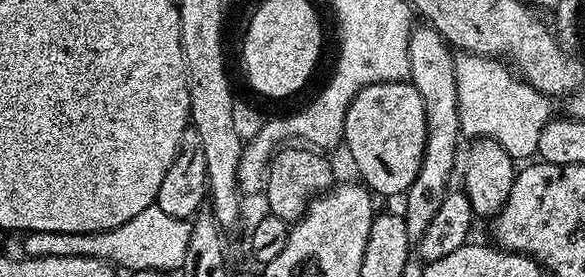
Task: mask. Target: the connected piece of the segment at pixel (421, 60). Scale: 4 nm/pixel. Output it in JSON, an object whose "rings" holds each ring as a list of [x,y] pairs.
{"rings":[[[418,23],[410,30],[408,39],[408,63],[410,64],[410,84],[420,91],[424,99],[424,115],[426,116],[426,142],[424,143],[424,159],[420,163],[420,175],[412,183],[412,187],[406,190],[407,211],[405,219],[407,231],[411,242],[418,242],[424,235],[428,223],[436,219],[436,211],[440,211],[440,203],[444,203],[448,192],[448,181],[454,173],[454,160],[459,160],[460,149],[458,153],[458,137],[463,136],[460,125],[460,111],[457,110],[457,91],[456,91],[456,67],[454,66],[455,54],[451,46],[446,44],[446,40],[434,30],[430,25]]]}

